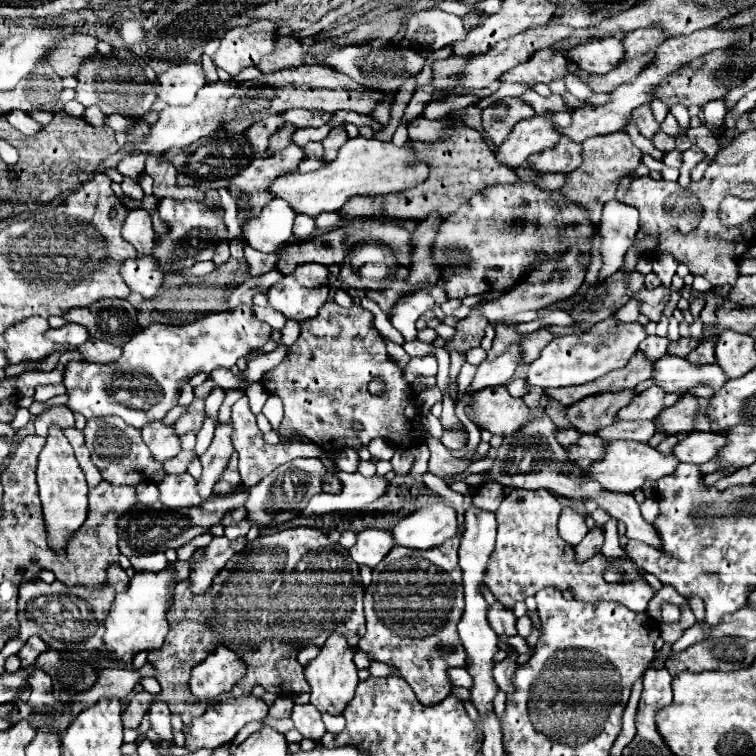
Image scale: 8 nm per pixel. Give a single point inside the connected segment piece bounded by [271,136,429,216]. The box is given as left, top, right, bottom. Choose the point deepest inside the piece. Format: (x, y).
(364, 165)

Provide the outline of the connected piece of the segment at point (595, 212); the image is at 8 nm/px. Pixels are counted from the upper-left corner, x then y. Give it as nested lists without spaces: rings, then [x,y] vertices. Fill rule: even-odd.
[[[615,132],[615,134],[607,134],[607,136],[595,136],[595,138],[587,138],[583,144],[583,162],[575,172],[567,174],[567,182],[563,184],[561,192],[579,202],[581,206],[587,208],[591,220],[599,222],[603,206],[615,198],[615,190],[617,184],[623,176],[627,176],[637,164],[641,164],[641,150],[637,150],[629,136],[625,132]]]

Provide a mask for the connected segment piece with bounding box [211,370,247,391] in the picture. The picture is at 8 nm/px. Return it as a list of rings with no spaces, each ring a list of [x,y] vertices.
[[[213,370],[211,376],[213,376],[213,380],[215,380],[223,390],[240,388],[245,391],[247,389],[247,386],[242,385],[231,370]]]

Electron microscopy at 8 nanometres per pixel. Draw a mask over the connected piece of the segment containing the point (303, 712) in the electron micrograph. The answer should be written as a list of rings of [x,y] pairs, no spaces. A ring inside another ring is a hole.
[[[297,704],[293,708],[293,714],[291,714],[291,720],[295,722],[295,728],[305,736],[305,738],[311,738],[315,742],[319,742],[323,738],[323,734],[327,732],[325,730],[325,724],[321,720],[321,714],[319,710],[313,706],[313,704]]]

